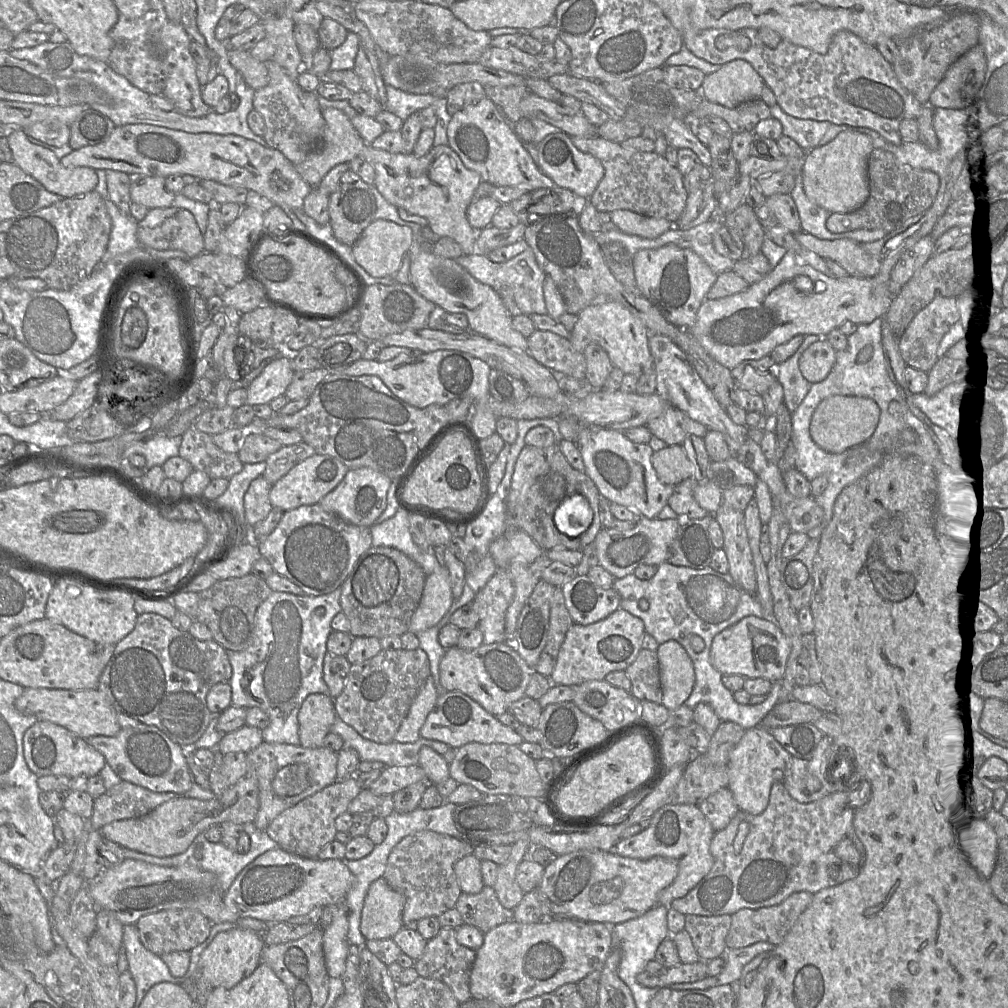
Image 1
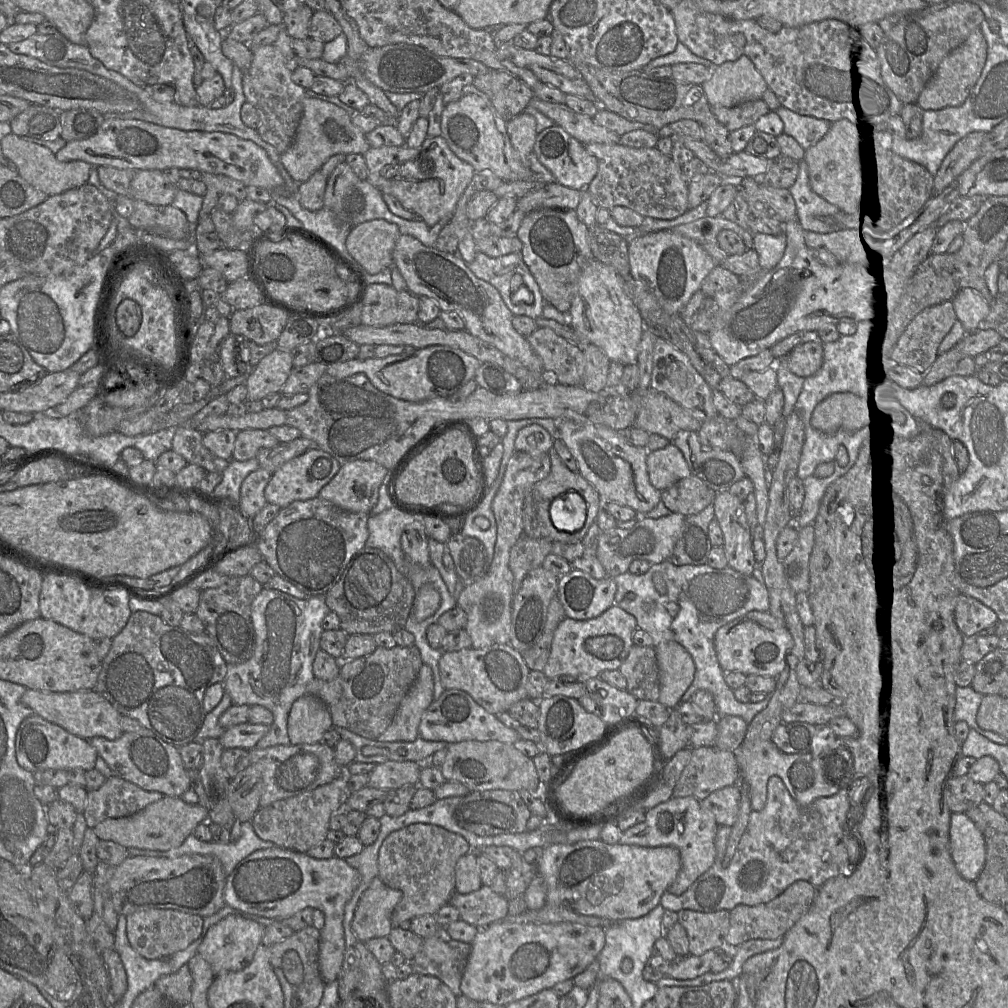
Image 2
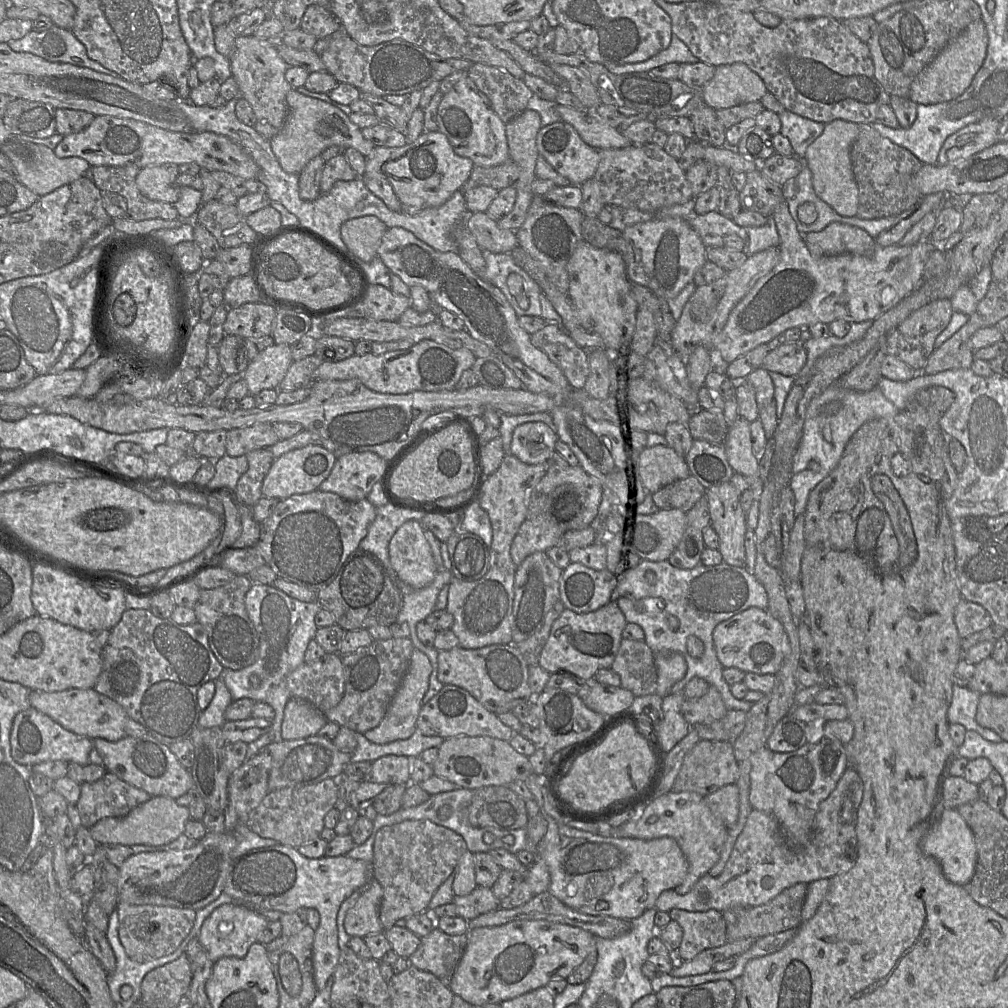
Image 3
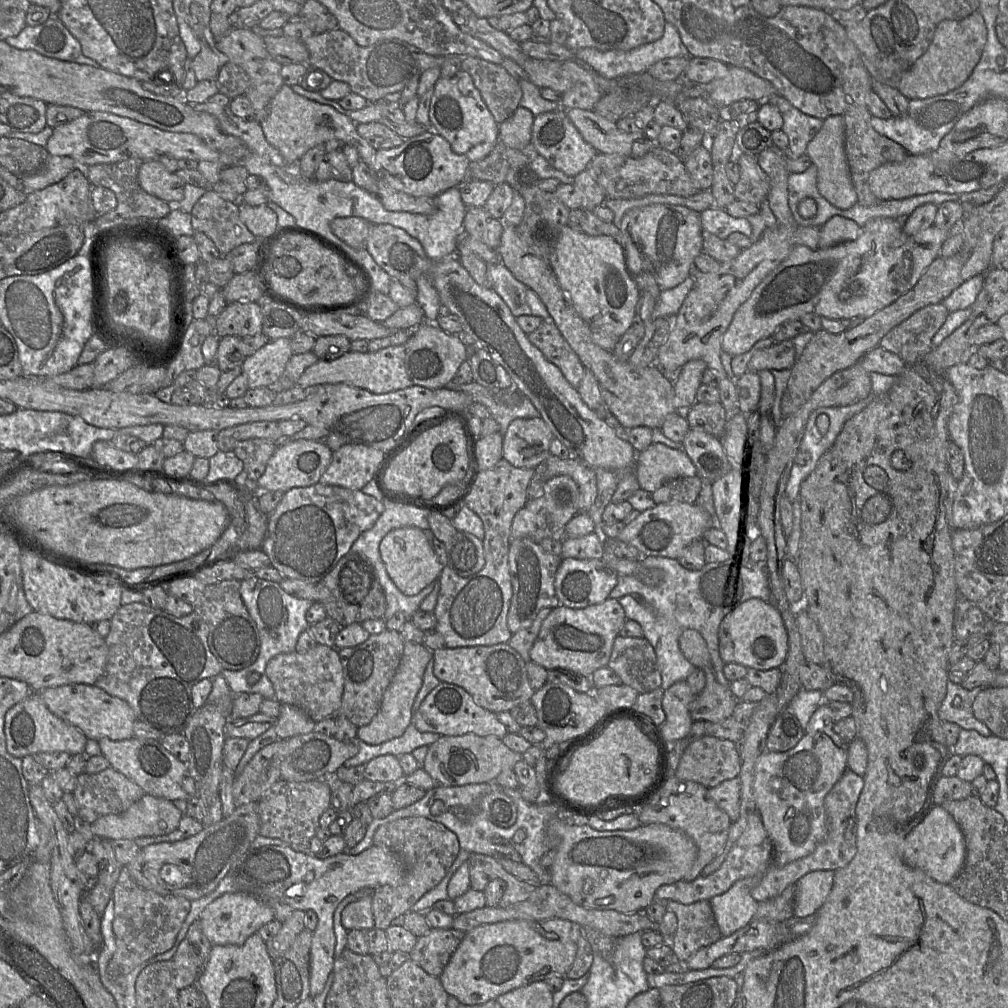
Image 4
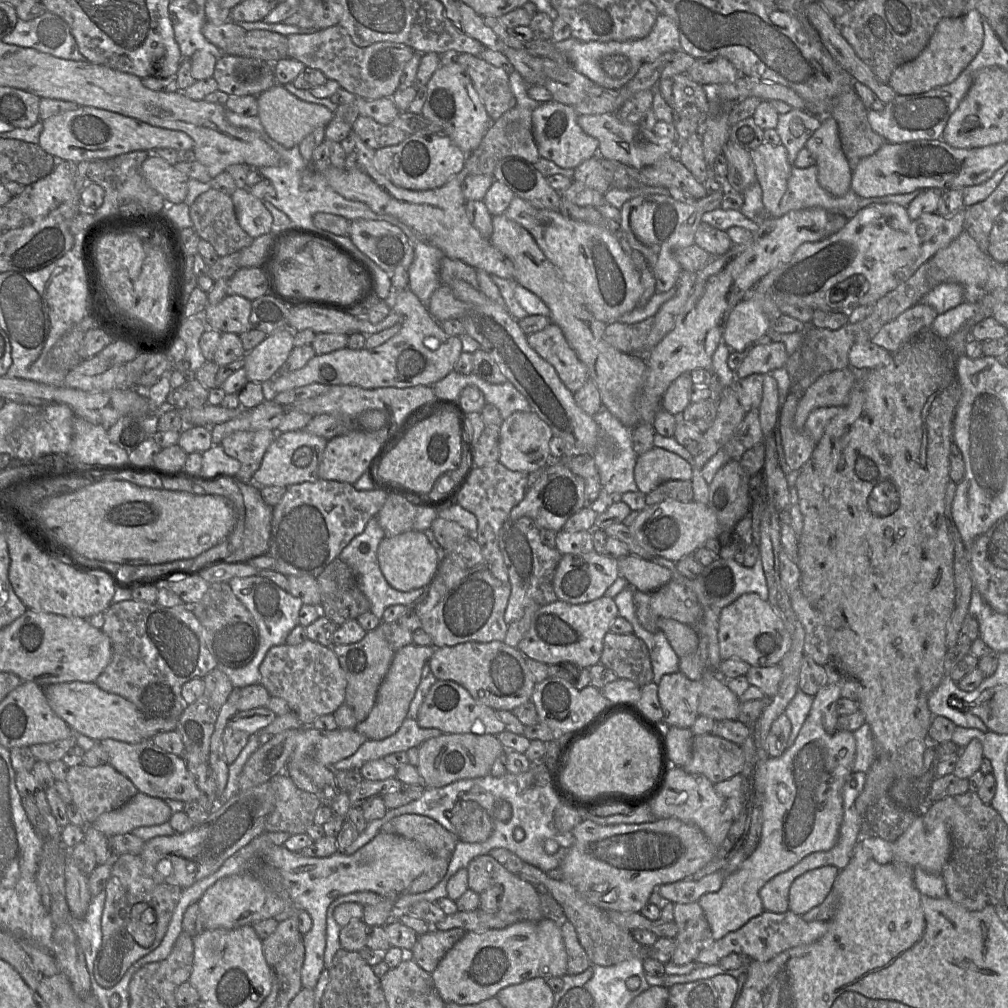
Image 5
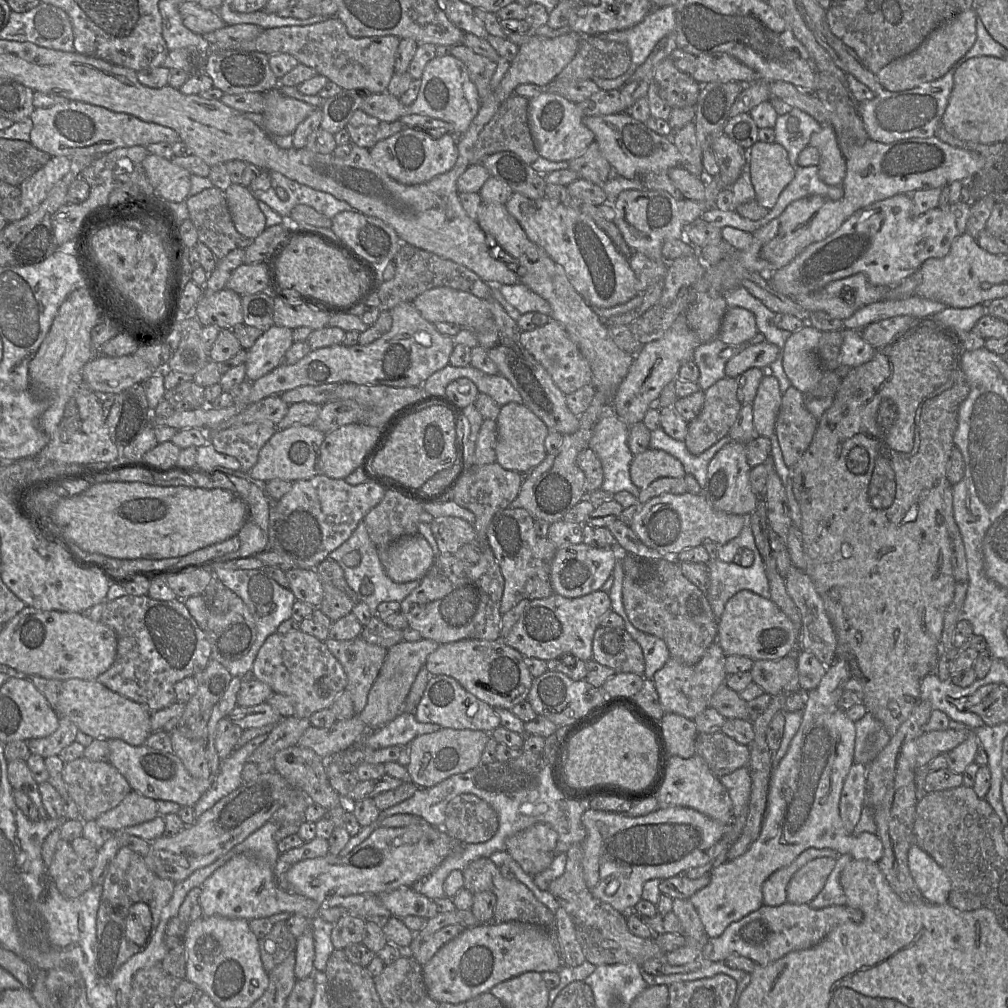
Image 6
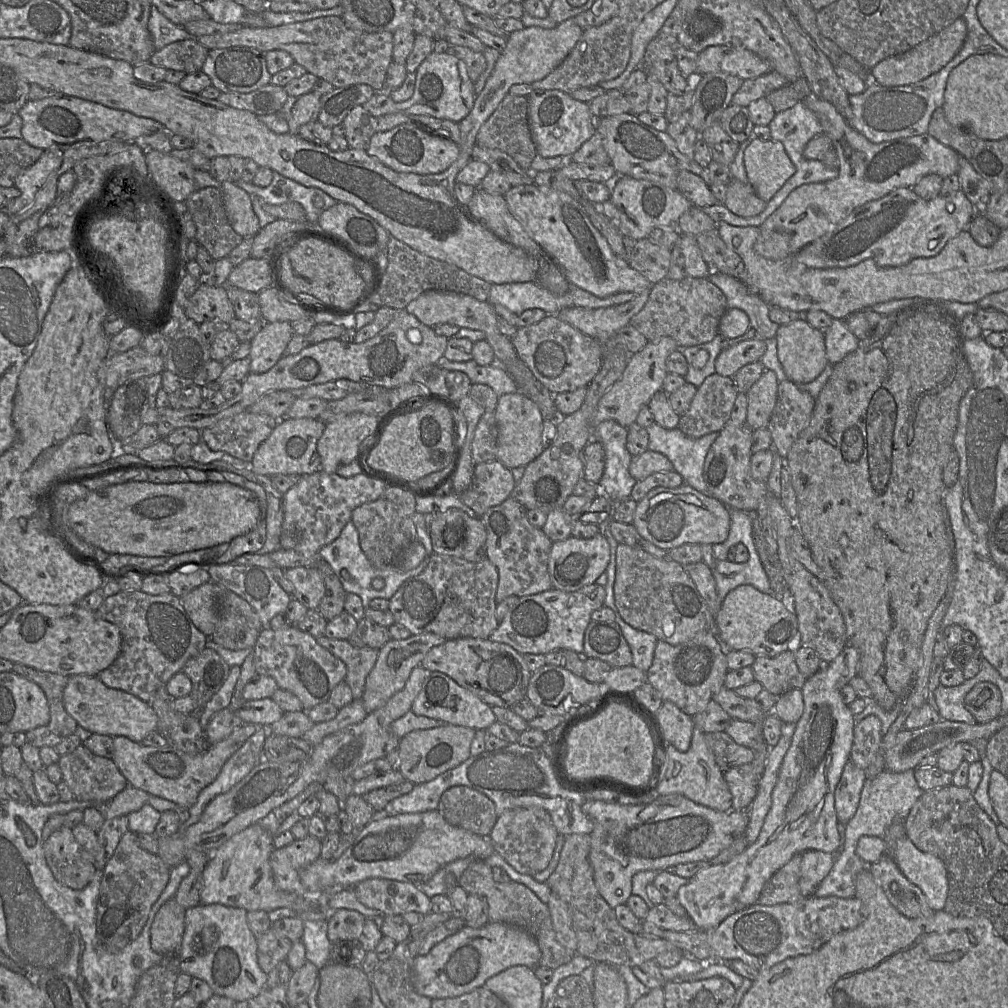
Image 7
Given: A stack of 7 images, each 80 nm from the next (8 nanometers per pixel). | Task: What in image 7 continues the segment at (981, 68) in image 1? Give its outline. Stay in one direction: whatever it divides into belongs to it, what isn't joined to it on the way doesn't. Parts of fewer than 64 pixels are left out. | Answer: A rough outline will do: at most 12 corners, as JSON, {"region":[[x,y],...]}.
{"region":[[963,17],[870,69],[882,86],[917,83],[942,69],[967,36]]}

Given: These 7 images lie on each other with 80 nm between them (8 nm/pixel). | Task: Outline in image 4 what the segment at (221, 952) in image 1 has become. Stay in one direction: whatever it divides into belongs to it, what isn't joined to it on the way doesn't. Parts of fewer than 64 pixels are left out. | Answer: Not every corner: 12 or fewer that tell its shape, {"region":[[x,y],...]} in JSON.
{"region":[[243,892],[225,893],[201,913],[214,945],[242,945],[275,919]]}

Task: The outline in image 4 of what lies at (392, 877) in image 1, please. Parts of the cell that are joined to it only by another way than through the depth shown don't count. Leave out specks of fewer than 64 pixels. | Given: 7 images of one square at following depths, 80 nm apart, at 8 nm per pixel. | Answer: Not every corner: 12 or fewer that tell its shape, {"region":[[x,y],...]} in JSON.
{"region":[[423,816],[381,825],[373,845],[403,866],[372,893],[388,928],[441,882],[461,849]]}

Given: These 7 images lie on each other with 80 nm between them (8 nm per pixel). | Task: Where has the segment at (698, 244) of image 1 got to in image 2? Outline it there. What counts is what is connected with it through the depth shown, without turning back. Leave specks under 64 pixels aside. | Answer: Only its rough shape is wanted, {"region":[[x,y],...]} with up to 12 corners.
{"region":[[705,201],[687,209],[671,230],[699,244],[717,265],[727,256],[717,241],[732,230],[752,249],[751,232],[722,216]]}

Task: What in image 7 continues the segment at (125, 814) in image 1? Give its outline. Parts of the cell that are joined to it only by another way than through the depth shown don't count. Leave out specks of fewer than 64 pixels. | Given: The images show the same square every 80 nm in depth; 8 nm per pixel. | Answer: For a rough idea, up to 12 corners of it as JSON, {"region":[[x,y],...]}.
{"region":[[82,743],[60,756],[76,799],[105,803],[128,785],[113,759]]}

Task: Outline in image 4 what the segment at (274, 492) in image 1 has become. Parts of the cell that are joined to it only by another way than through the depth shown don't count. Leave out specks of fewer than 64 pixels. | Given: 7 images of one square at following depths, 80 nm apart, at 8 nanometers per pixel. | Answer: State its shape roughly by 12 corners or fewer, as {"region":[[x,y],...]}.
{"region":[[278,442],[259,492],[318,483],[332,460],[325,443]]}

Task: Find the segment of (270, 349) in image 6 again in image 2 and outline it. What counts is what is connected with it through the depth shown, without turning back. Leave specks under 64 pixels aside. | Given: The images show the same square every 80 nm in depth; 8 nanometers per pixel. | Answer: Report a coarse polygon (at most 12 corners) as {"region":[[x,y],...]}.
{"region":[[277,348],[251,368],[247,399],[279,393],[292,368]]}

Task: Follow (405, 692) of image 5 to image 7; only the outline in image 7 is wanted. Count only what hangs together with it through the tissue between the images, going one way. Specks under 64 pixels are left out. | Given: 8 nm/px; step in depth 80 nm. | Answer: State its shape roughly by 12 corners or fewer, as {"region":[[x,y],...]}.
{"region":[[432,632],[390,640],[366,679],[367,714],[401,691],[427,653]]}

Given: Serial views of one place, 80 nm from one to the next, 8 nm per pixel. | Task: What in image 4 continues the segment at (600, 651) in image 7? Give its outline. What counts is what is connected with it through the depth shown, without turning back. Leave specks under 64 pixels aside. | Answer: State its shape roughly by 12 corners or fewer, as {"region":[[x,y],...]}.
{"region":[[617,636],[607,667],[639,694],[661,686],[645,638]]}

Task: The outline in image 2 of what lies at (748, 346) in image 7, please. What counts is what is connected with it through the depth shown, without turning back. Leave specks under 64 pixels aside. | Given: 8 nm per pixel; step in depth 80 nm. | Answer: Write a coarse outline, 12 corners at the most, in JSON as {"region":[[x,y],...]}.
{"region":[[801,343],[786,356],[795,375],[821,368],[823,344]]}

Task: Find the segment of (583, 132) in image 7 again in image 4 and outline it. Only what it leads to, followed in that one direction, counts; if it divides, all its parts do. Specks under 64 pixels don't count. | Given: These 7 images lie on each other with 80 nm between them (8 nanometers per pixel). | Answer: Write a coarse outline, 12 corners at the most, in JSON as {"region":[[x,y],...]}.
{"region":[[563,108],[535,116],[531,143],[573,178],[598,153]]}

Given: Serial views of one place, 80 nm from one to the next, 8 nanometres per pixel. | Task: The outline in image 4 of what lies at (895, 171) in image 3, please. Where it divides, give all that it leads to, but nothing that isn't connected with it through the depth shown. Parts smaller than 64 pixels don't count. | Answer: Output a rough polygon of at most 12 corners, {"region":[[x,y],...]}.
{"region":[[867,105],[850,107],[845,152],[857,203],[878,199],[868,178],[909,153],[878,134]]}

